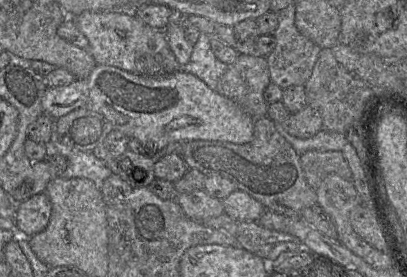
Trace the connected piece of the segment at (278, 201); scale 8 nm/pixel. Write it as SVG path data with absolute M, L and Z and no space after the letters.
M267 115L261 117L260 119L254 120L253 137L251 141L249 141L248 143L235 144L232 142L222 142L222 141L212 141L212 140L189 140L185 142L177 142L177 143L181 143L182 158L185 161L188 168L197 169L200 172L202 172L205 176L219 175L229 179L237 186L237 189L248 193L257 201L259 201L261 204L263 204L266 210L271 210L271 211L280 213L282 215L301 215L301 211L303 209L318 204L316 191L313 188L311 188L311 186L308 184L305 178L304 171L300 163L300 155L296 152L296 150L292 147L292 145L278 132L278 130L275 127L275 123Z

